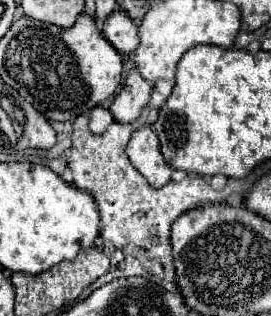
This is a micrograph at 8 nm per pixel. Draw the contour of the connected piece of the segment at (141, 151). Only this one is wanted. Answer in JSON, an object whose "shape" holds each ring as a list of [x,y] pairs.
{"shape":[[[145,125],[133,133],[133,137],[127,145],[127,155],[133,163],[133,167],[147,179],[147,183],[151,187],[159,189],[171,181],[173,169],[165,163],[161,151],[159,151],[157,135],[149,125]]]}

